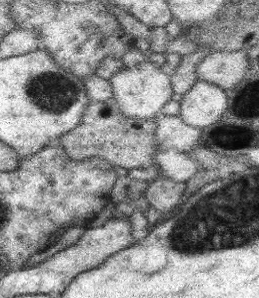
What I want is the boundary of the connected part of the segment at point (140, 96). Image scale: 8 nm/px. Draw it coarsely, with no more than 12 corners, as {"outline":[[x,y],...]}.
{"outline":[[147,58],[108,82],[126,118],[156,119],[174,93]]}

